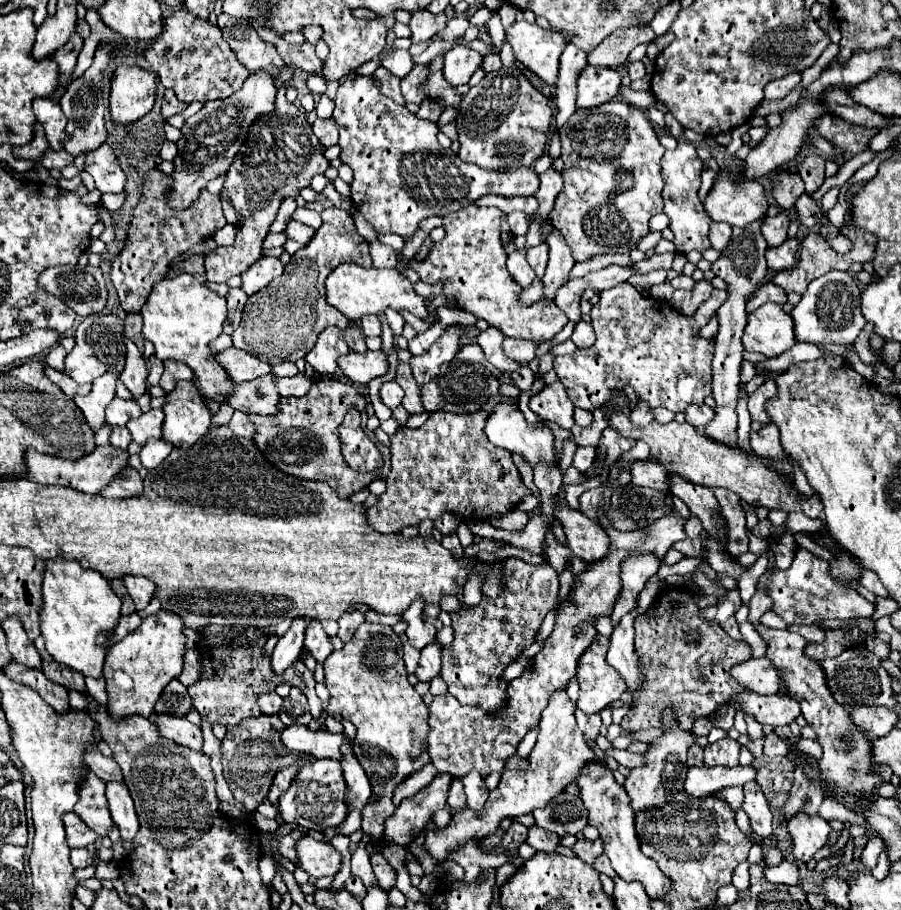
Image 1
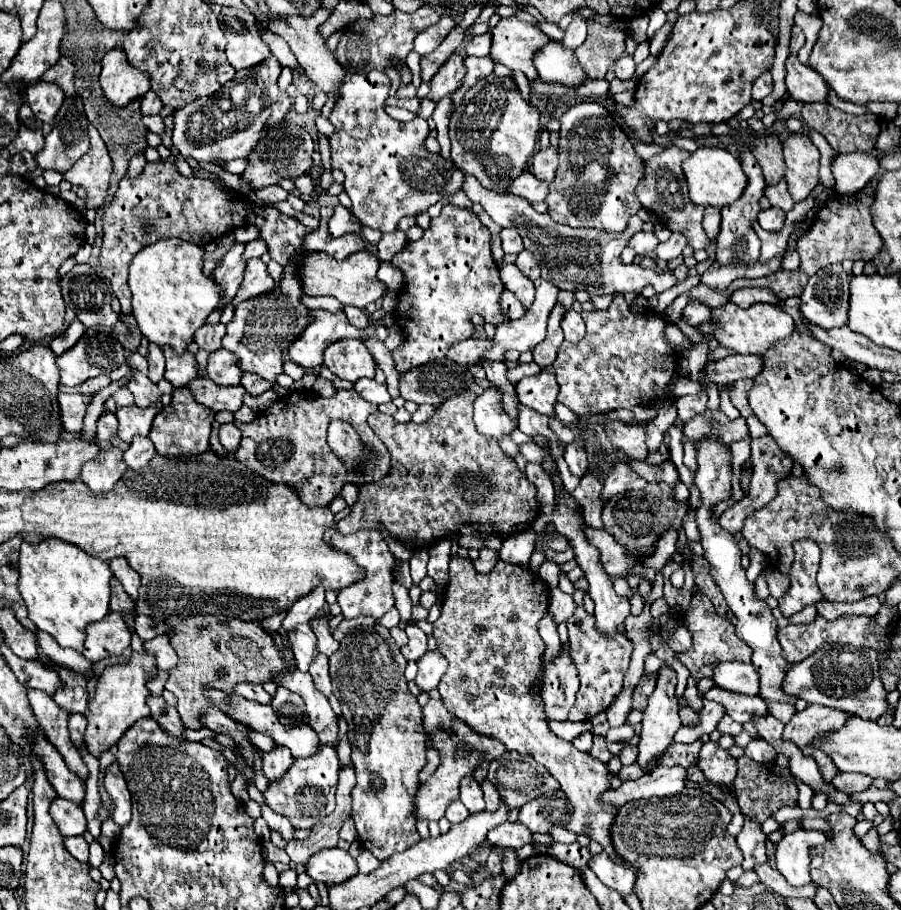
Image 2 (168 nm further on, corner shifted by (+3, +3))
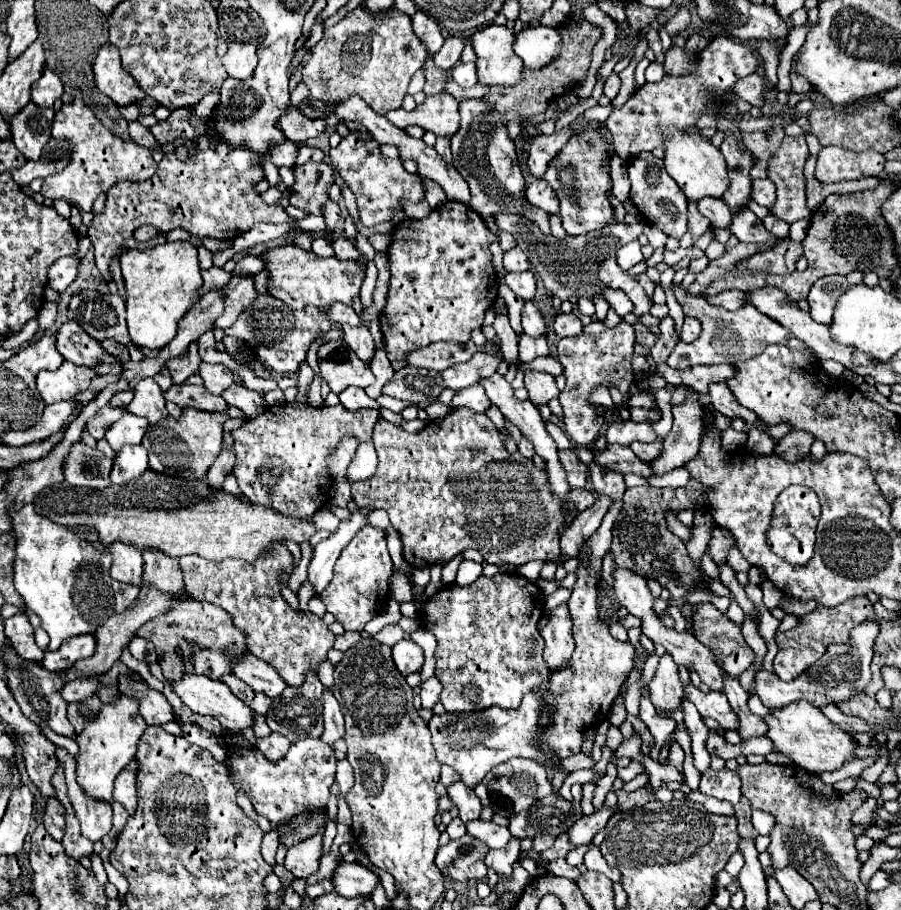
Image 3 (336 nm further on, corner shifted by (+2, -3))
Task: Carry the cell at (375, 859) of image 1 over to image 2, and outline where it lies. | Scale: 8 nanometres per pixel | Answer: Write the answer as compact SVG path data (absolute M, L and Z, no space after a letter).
M362 851L356 861L358 861L358 867L360 867L360 873L370 873L380 865L380 861L370 851Z

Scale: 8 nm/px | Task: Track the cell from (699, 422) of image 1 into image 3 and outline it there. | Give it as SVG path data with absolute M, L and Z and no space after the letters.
M666 363L659 364L656 372L667 384L693 387L703 395L709 393L711 383L727 381L737 373L733 365L695 365L693 369L674 370Z

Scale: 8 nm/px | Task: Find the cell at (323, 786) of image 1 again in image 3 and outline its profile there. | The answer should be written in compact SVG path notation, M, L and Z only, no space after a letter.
M299 739L291 745L287 755L279 763L269 763L259 749L229 747L227 757L231 761L233 785L239 785L247 791L253 803L267 803L269 809L283 809L283 823L289 823L305 813L315 811L327 813L327 801L331 797L331 787L335 783L335 765L337 759L333 749L321 739Z

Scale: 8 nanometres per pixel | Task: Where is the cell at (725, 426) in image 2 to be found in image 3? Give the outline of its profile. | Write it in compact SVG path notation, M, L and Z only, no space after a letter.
M687 387L687 399L679 405L673 405L673 429L663 441L663 455L651 463L655 475L683 467L697 455L705 437L705 429L709 429L701 407L703 403L699 401L699 393Z

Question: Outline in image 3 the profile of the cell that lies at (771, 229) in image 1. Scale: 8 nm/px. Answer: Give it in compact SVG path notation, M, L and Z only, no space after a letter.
M767 215L763 219L763 225L765 225L765 229L769 233L773 233L779 239L785 239L789 235L789 223L783 221L783 219L779 219L779 217L775 217L775 215Z

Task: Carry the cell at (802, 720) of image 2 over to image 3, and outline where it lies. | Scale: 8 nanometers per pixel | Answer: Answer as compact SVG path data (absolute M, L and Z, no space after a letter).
M767 735L743 739L743 741L741 741L739 745L735 745L735 747L741 749L743 755L751 755L751 753L757 753L757 755L769 755L769 753L777 753L773 741L771 741Z

